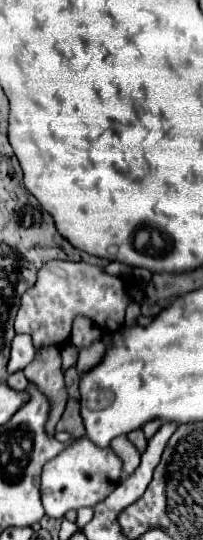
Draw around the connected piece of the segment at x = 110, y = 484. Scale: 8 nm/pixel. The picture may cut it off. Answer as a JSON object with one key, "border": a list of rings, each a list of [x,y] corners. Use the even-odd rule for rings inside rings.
{"border":[[[87,436],[77,438],[43,466],[41,500],[45,514],[51,518],[63,518],[69,510],[79,510],[83,506],[93,508],[121,484],[121,478],[121,460],[111,448],[99,448]]]}

